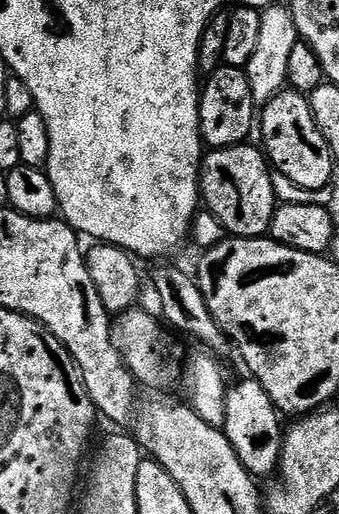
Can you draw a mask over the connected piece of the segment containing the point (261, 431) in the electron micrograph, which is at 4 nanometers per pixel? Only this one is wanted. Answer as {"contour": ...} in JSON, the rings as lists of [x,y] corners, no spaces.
{"contour":[[[245,378],[227,389],[224,397],[224,409],[226,418],[222,431],[234,446],[242,466],[257,478],[263,478],[268,471],[275,469],[280,463],[280,455],[284,449],[285,425],[280,425],[282,421],[281,413],[276,411],[274,402],[266,390],[262,390],[261,384],[254,379]]]}

